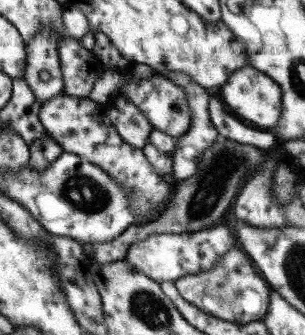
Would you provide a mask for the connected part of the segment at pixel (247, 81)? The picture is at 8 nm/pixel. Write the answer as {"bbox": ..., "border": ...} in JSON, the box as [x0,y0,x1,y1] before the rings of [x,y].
{"bbox":[218,67,281,130],"border":[[[242,67],[228,76],[226,83],[219,88],[218,94],[228,109],[232,109],[238,117],[246,119],[248,125],[257,129],[268,130],[274,128],[281,110],[281,91],[277,83],[274,83],[266,74]]]}

